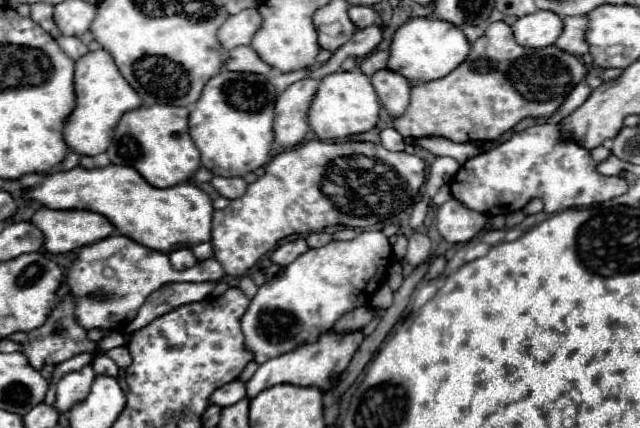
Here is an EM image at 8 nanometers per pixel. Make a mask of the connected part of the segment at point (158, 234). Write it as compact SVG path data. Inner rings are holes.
M78 165L70 171L50 173L40 185L24 189L22 197L48 209L88 209L100 213L118 229L118 233L162 253L182 247L182 243L210 241L214 209L210 197L202 189L192 183L158 189L146 183L134 167L126 165L108 165L98 169L84 169Z

